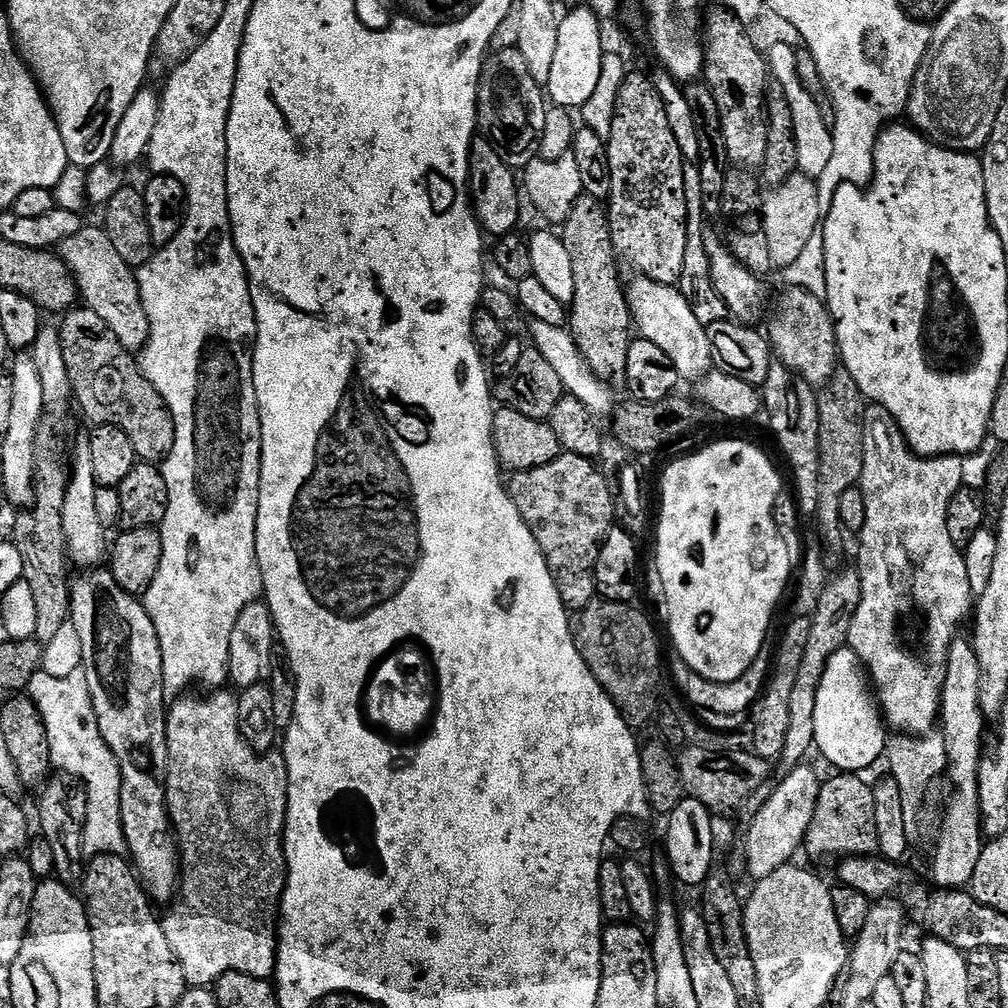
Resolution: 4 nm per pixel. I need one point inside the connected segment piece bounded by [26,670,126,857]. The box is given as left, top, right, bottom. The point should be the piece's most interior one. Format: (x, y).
(75, 739)

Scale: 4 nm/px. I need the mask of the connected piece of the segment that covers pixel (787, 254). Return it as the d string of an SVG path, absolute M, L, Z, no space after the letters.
M797 174L786 178L779 188L773 188L763 197L763 229L770 246L770 262L773 269L783 270L797 261L802 250L822 228L820 211L820 185L811 176Z

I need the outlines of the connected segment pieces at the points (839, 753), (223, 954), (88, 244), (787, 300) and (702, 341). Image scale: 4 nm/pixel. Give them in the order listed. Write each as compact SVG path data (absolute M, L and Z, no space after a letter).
M844 647L826 662L826 674L818 686L818 702L814 702L815 747L844 774L860 774L886 752L886 724L874 699L873 689L862 671L854 650Z
M216 690L216 691L213 691L213 692L212 692L212 693L211 693L211 694L204 694L204 695L208 695L208 696L192 696L192 695L193 695L193 694L188 694L188 695L185 695L185 696L184 696L184 697L183 697L183 698L180 698L180 699L177 699L177 700L176 700L176 701L175 701L175 703L173 703L173 704L176 704L176 703L177 703L177 704L176 704L176 705L174 705L174 706L173 706L173 708L172 708L172 705L171 705L171 708L170 708L170 711L169 711L169 712L168 712L168 780L167 780L167 782L166 782L166 783L164 783L164 785L165 785L165 786L166 786L166 798L167 798L167 799L168 799L168 818L169 818L169 821L170 821L170 828L171 828L171 831L173 831L173 832L175 832L175 833L176 833L176 842L177 842L177 845L178 845L178 847L179 847L179 849L180 849L180 867L181 867L181 869L182 869L182 879L181 879L181 881L180 881L180 883L179 883L179 885L178 885L178 895L177 895L177 896L176 896L176 897L175 897L175 900L174 900L174 903L173 903L173 904L172 904L172 905L171 905L171 907L172 907L172 906L173 906L173 908L172 908L172 909L170 909L170 910L169 910L169 912L168 912L168 913L166 913L166 914L165 914L165 913L163 913L163 916L162 916L162 923L163 923L163 925L164 925L164 933L165 933L165 934L166 934L166 942L170 942L170 950L174 950L174 954L175 954L175 955L176 955L176 961L178 961L178 962L179 962L179 963L180 963L180 965L181 965L181 966L182 966L182 974L183 974L183 975L184 975L184 983L185 983L185 985L187 985L187 987L188 987L188 988L208 988L208 987L209 987L209 986L212 986L212 985L215 985L215 982L216 982L216 980L217 980L217 979L218 979L218 978L222 978L222 977L223 977L223 976L225 976L225 975L226 975L226 974L230 974L230 973L231 973L231 972L237 972L237 973L238 973L238 974L246 974L246 975L247 975L247 976L249 976L249 977L250 977L250 978L258 978L258 979L259 979L259 980L272 980L272 979L273 979L273 977L275 977L275 975L276 975L276 946L277 946L277 943L278 943L278 929L279 929L279 927L280 927L280 903L282 903L282 901L284 901L284 891L285 891L285 890L286 890L286 882L287 882L287 881L288 881L288 863L287 863L287 862L286 862L286 854L285 854L285 853L284 853L284 827L285 827L285 826L286 826L286 818L287 818L287 817L288 817L288 771L287 771L287 770L286 770L286 762L285 762L285 761L284 761L284 758L283 758L283 755L280 755L280 754L261 754L261 753L258 753L258 752L256 752L256 751L254 751L254 750L253 750L253 748L251 748L251 746L250 746L250 745L248 745L248 743L247 743L247 742L246 742L246 738L242 738L242 730L241 730L241 729L240 729L240 723L239 723L239 722L238 722L238 706L239 706L239 705L240 705L240 701L239 701L239 699L237 699L237 697L236 697L236 696L235 696L235 695L233 695L233 696L231 696L231 694L230 694L230 693L228 693L228 692L224 692L224 691L228 691L228 690Z
M81 227L74 238L66 238L58 246L58 255L64 261L76 280L76 287L83 303L114 330L118 342L126 351L136 354L148 343L152 323L146 318L146 306L142 306L142 294L136 281L135 271L126 262L122 262L114 242L104 232L103 227Z
M788 288L785 293L772 316L772 325L766 331L766 339L775 359L810 385L827 385L838 371L836 324L828 312L828 305L801 288Z
M639 277L638 284L630 284L627 289L628 304L637 333L656 344L673 363L683 381L698 382L713 369L712 340L706 329L694 317L690 304L677 287L654 283L653 280Z

